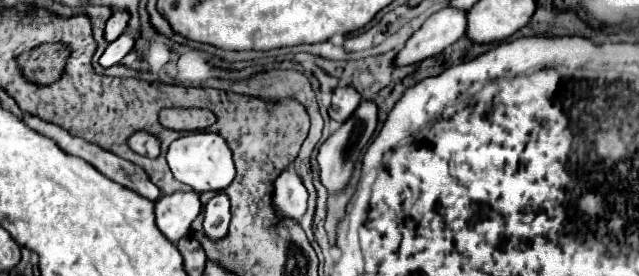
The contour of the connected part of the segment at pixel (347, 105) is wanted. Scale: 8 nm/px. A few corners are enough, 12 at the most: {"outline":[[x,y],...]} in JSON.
{"outline":[[338,87],[328,113],[344,123],[360,105],[354,89]]}

